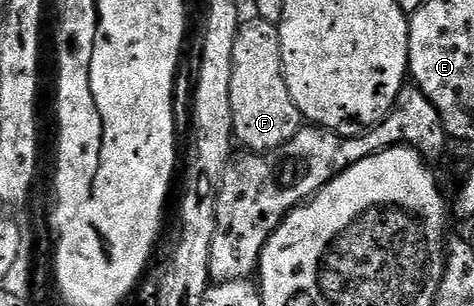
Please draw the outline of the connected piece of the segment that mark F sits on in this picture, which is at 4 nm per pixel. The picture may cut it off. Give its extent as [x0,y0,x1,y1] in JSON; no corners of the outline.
[232,18,304,154]

